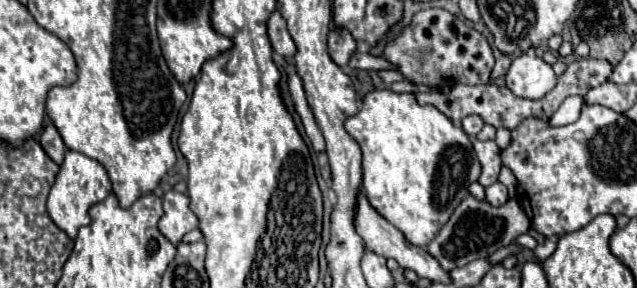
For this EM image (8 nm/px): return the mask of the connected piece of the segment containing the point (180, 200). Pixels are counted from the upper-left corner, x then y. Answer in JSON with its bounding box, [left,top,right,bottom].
[159,190,197,244]

